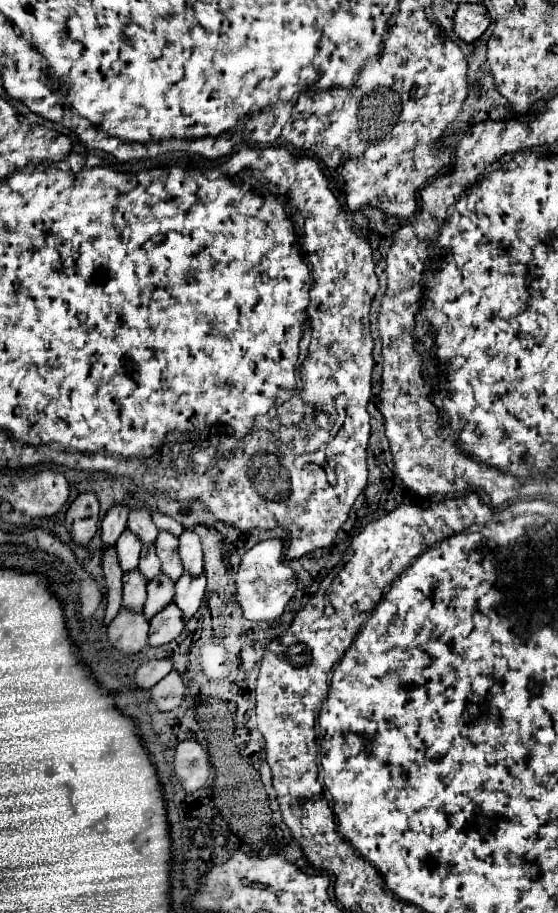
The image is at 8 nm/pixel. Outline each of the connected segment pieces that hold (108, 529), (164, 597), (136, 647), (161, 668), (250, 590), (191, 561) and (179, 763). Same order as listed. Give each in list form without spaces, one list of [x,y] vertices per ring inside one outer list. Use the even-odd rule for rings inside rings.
[[[114,505],[108,515],[102,521],[102,549],[108,549],[112,545],[116,545],[118,537],[122,535],[122,531],[126,529],[126,519],[128,519],[128,507],[122,505]]]
[[[162,573],[148,583],[148,599],[146,599],[144,611],[142,611],[142,613],[146,613],[148,619],[152,619],[156,613],[160,613],[172,601],[172,597],[174,597],[172,585],[174,583],[168,581],[168,577]]]
[[[120,609],[116,619],[108,625],[108,643],[124,655],[136,655],[146,647],[148,621],[142,613]]]
[[[156,659],[156,661],[148,661],[144,665],[140,665],[134,673],[134,683],[138,685],[138,689],[148,691],[150,687],[154,687],[160,679],[164,679],[168,673],[172,671],[172,663],[168,659]]]
[[[280,539],[256,543],[244,557],[236,573],[236,601],[248,621],[274,621],[284,613],[290,597],[296,591],[294,571],[284,563],[284,547]]]
[[[184,531],[180,535],[178,555],[182,561],[184,573],[194,573],[194,577],[202,573],[202,545],[200,545],[198,535],[194,535],[192,531]]]
[[[192,739],[182,741],[174,751],[174,775],[182,785],[184,793],[198,791],[208,779],[208,755]]]

